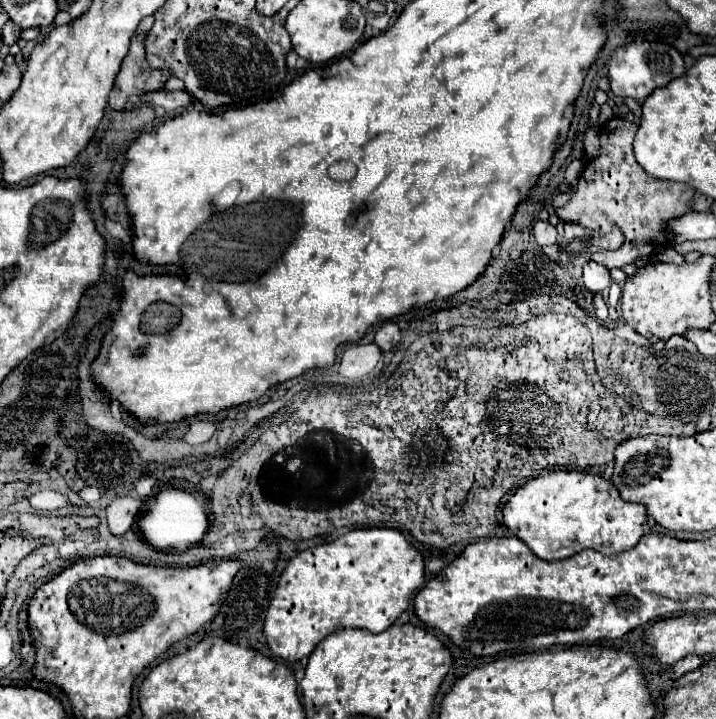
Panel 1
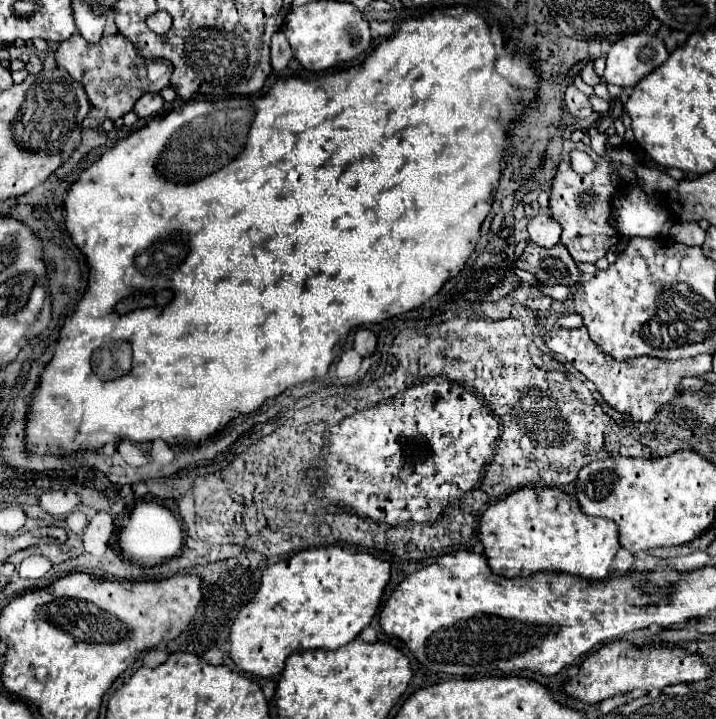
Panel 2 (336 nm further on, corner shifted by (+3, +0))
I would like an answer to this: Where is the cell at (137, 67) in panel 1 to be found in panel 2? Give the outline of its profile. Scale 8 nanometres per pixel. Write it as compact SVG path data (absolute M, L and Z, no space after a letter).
M80 34L64 40L56 50L56 66L66 70L80 82L88 94L90 112L82 122L82 128L98 128L104 120L118 120L128 114L134 102L146 92L160 92L170 84L170 64L164 60L140 60L134 52L134 44L122 34L104 36L98 44L86 42Z

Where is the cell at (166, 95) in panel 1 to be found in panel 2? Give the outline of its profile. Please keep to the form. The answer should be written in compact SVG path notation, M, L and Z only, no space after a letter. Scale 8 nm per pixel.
M148 92L146 96L142 96L136 104L134 104L134 114L138 116L138 118L152 118L152 116L156 116L160 110L164 108L164 100L162 100L162 96L156 92Z

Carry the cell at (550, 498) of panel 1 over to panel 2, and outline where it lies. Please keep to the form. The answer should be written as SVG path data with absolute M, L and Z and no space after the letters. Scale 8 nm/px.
M526 486L518 492L508 494L504 500L492 504L480 518L478 540L484 546L484 556L488 560L490 570L498 576L508 578L532 576L538 572L564 572L588 582L604 580L608 576L610 562L620 550L618 530L612 520L586 516L580 512L574 496L568 496L558 488L538 488L538 486Z

